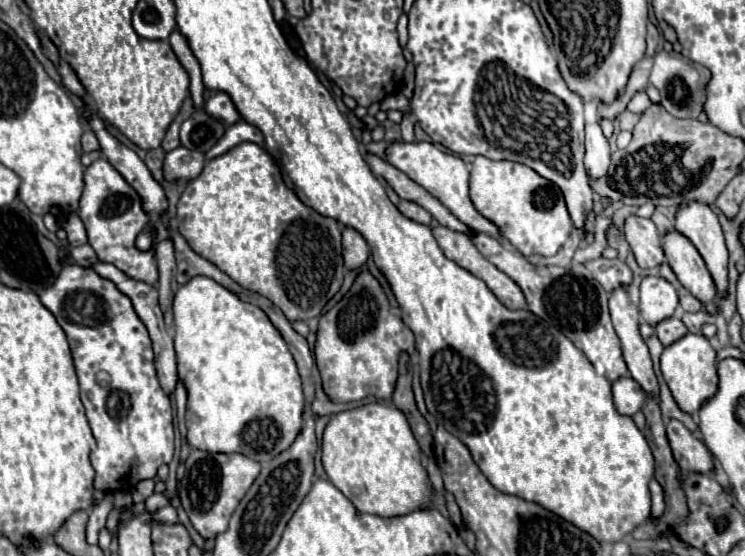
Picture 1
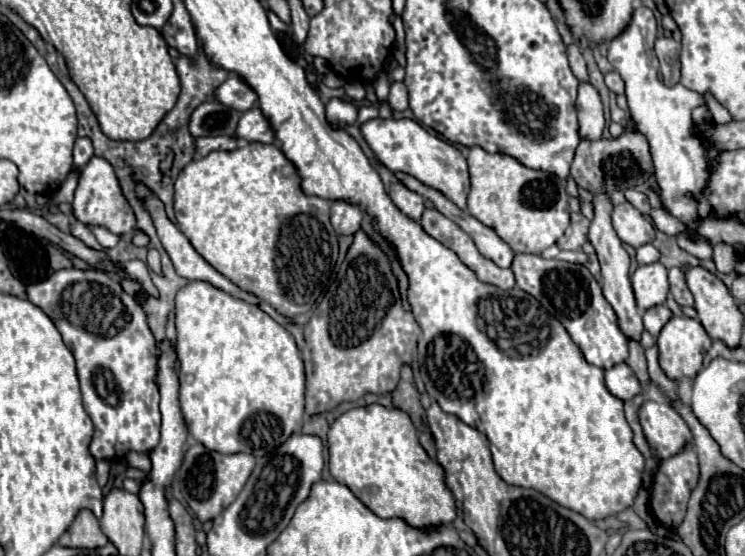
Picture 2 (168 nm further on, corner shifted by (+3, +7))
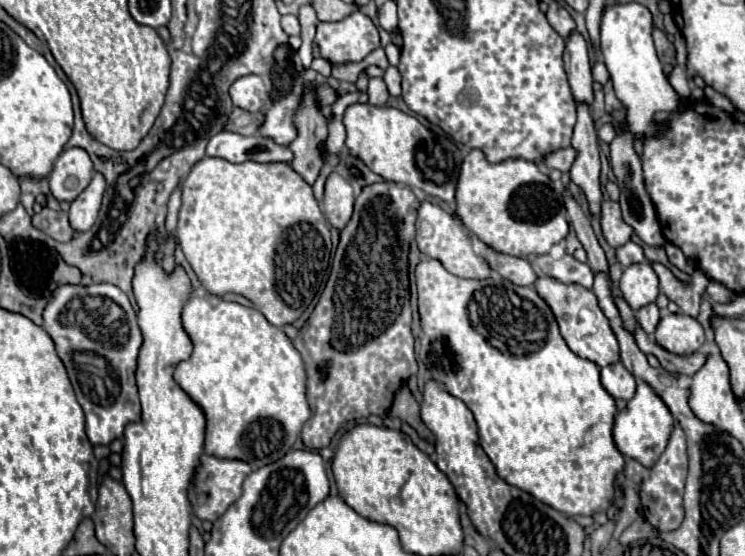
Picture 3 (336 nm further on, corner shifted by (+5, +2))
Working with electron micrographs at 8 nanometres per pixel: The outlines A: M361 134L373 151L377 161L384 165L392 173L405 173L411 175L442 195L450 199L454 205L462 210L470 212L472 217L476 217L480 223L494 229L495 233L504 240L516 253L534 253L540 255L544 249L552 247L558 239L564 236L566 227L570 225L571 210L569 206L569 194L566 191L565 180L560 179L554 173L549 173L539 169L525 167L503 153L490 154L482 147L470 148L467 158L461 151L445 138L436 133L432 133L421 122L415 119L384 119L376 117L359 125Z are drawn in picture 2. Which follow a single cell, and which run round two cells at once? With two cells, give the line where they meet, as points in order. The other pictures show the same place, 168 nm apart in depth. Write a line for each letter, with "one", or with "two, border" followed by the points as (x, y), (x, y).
A: two, border (467, 158), (466, 166), (470, 188), (466, 196), (466, 208)

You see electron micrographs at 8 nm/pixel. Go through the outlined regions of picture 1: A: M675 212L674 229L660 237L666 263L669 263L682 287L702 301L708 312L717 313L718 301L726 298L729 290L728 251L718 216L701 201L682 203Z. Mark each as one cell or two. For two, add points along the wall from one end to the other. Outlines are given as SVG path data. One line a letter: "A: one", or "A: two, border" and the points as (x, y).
A: two, border (674, 229), (676, 228), (683, 234), (701, 256), (712, 278), (715, 292), (719, 299)

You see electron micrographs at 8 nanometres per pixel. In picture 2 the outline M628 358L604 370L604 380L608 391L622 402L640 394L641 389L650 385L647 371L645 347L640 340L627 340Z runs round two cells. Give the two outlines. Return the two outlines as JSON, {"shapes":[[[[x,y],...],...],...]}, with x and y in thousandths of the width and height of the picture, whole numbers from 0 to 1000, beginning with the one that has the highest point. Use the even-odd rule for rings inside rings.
{"shapes":[[[[842,612],[842,617],[844,638],[839,651],[848,662],[860,694],[870,696],[872,680],[868,667],[866,624],[859,617],[859,612]]],[[[840,651],[830,653],[830,656],[811,665],[811,683],[816,703],[835,723],[859,709],[863,698],[858,682],[852,678],[851,667]]]]}

